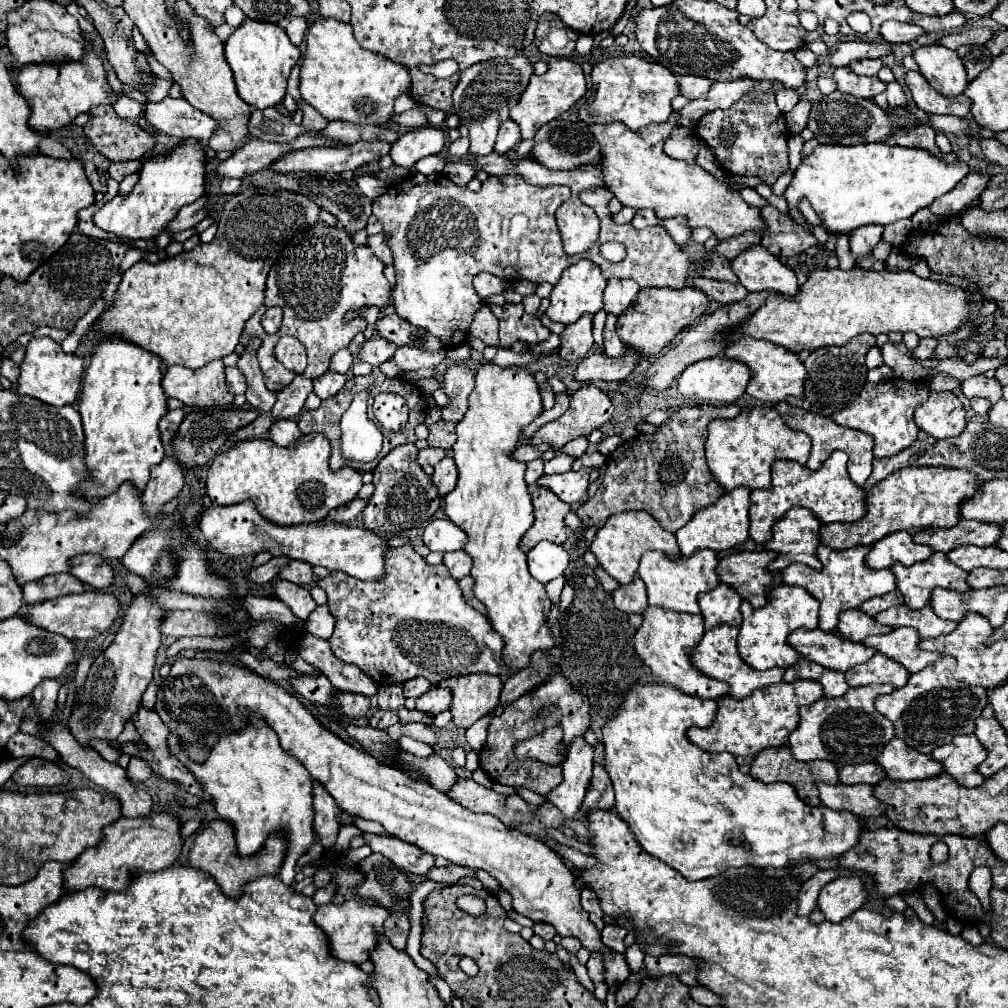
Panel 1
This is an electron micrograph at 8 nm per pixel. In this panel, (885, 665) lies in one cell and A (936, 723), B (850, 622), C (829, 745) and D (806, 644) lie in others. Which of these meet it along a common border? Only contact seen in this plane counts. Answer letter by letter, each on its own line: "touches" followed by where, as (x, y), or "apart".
A: touches (906, 683)
B: apart
C: touches (877, 683)
D: touches (861, 663)

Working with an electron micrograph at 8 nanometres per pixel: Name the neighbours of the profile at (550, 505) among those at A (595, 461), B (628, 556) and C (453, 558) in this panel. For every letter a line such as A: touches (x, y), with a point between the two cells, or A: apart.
A: apart
B: apart
C: apart

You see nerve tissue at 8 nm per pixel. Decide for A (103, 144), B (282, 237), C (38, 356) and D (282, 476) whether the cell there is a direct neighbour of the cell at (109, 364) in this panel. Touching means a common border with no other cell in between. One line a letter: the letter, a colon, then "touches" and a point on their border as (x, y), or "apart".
A: apart
B: touches (134, 343)
C: touches (80, 387)
D: apart

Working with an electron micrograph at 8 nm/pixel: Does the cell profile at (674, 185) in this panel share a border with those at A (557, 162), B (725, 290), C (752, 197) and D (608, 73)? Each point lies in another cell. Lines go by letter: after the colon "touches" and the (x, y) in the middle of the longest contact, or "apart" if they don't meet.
A: touches (596, 144)
B: apart
C: touches (746, 201)
D: touches (623, 123)

